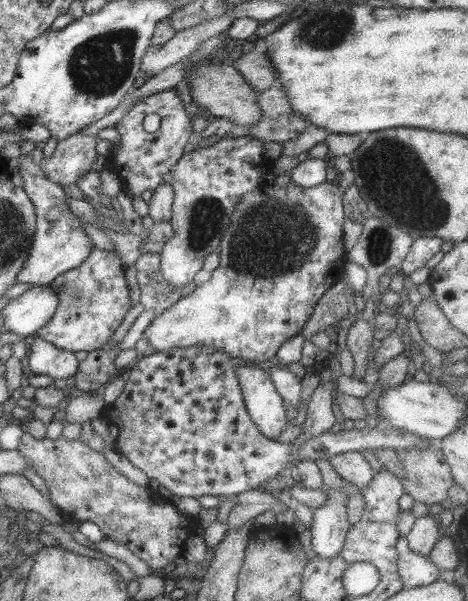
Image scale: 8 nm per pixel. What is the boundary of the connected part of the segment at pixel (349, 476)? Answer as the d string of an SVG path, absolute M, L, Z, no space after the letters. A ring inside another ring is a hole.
M348 451L334 455L328 459L328 462L342 480L357 486L360 490L365 488L375 473L360 451Z

